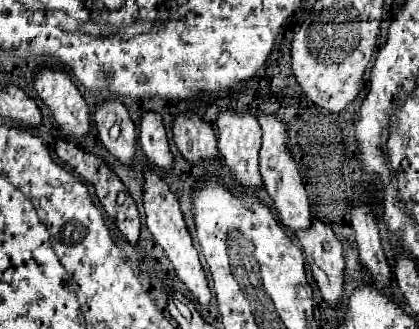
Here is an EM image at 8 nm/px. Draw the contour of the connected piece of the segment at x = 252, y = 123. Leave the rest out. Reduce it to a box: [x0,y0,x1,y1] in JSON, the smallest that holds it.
[218,112,262,188]

